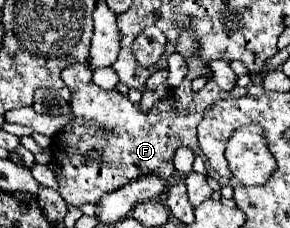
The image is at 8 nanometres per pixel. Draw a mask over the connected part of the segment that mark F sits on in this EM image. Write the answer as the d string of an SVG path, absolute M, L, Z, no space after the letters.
M183 30L177 42L177 52L185 56L189 64L189 76L179 88L171 88L149 114L143 114L139 106L131 104L129 98L119 94L117 90L99 88L93 82L93 70L87 64L71 64L61 72L65 86L71 90L71 108L77 118L93 126L105 126L111 130L111 134L101 140L101 144L73 144L73 122L71 130L61 130L59 134L55 134L51 150L61 168L61 176L57 178L57 182L59 192L67 204L79 206L83 202L99 202L105 194L115 192L143 172L155 172L157 176L169 178L175 172L173 154L181 146L191 148L197 156L205 159L197 142L197 126L203 120L203 114L219 100L247 96L247 88L233 88L231 92L223 92L217 84L207 84L203 90L193 92L191 80L199 74L207 74L207 64L195 58L195 46L195 34L191 30Z

